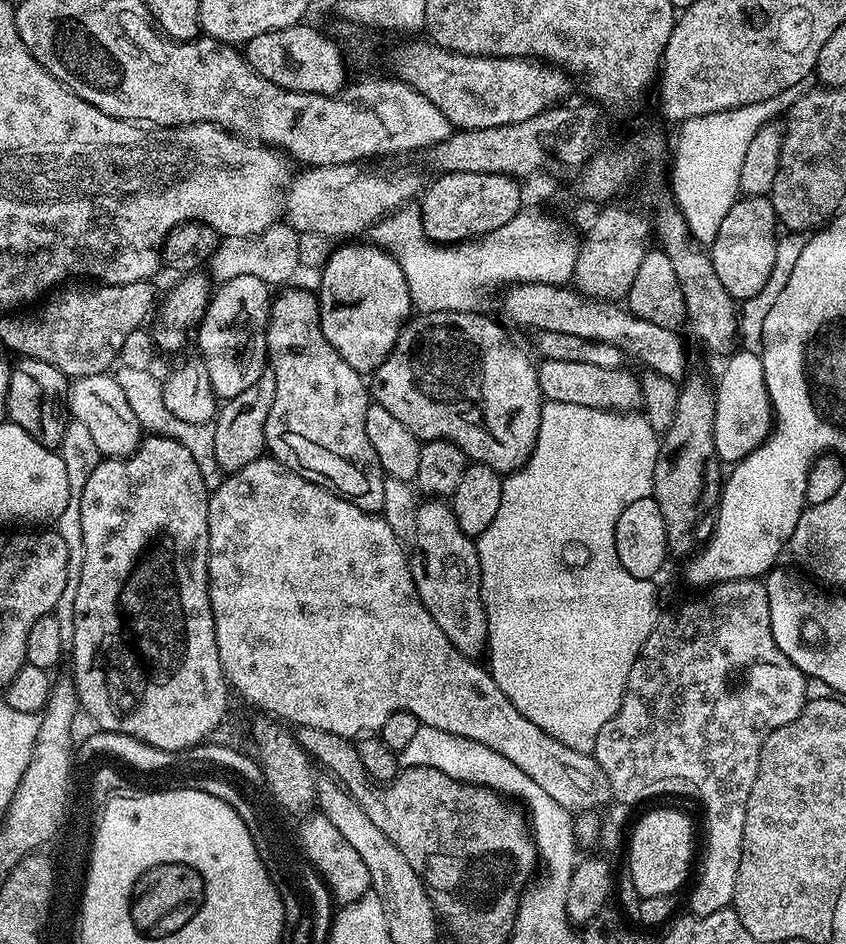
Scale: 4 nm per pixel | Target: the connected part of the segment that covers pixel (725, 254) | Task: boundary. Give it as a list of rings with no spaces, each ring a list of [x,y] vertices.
[[[741,195],[727,211],[726,218],[723,219],[717,237],[714,238],[710,247],[710,253],[712,253],[710,267],[717,272],[722,286],[726,286],[733,300],[737,302],[752,300],[767,286],[768,279],[776,268],[776,228],[778,229],[776,211],[768,196]]]

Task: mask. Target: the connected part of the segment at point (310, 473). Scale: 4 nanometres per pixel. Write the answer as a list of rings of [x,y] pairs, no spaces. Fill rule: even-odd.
[[[288,286],[280,297],[273,299],[268,313],[268,364],[274,385],[274,406],[266,418],[264,442],[271,459],[285,464],[302,478],[330,490],[335,496],[349,500],[367,512],[382,510],[382,486],[385,474],[370,446],[366,434],[366,410],[370,403],[370,388],[365,377],[350,366],[326,342],[320,325],[320,302],[315,291],[307,292],[301,286]]]

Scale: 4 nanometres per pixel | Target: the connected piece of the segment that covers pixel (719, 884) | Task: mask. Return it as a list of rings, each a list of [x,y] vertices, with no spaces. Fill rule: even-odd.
[[[744,800],[737,804],[708,804],[704,808],[704,836],[702,832],[702,844],[704,840],[704,861],[699,861],[698,871],[691,885],[692,893],[688,896],[688,904],[691,915],[705,916],[714,914],[714,910],[725,910],[731,905],[734,898],[734,886],[738,882],[738,866],[742,866],[742,830],[746,826],[746,804]]]

